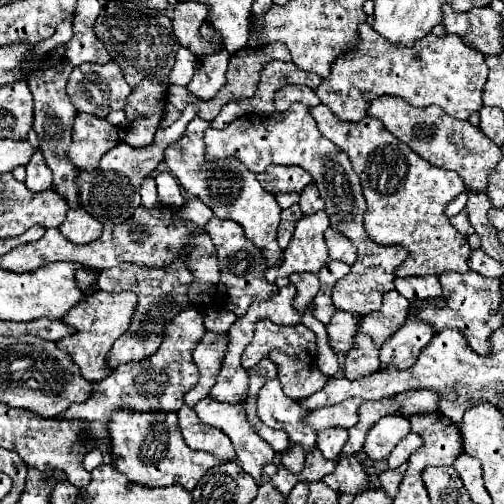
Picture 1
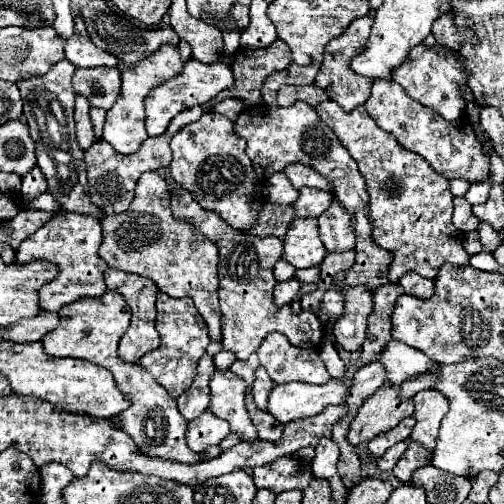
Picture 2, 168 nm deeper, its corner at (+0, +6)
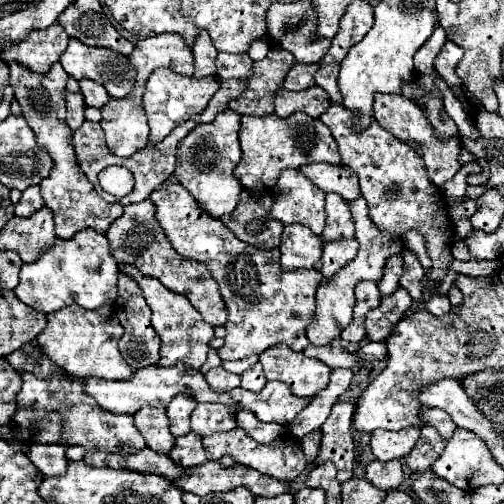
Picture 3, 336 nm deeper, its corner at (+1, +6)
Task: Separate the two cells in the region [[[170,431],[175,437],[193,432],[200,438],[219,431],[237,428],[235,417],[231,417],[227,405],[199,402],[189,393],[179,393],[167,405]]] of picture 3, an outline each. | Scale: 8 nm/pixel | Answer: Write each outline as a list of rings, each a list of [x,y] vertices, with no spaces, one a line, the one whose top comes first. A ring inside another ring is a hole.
[[[179,393],[167,405],[170,431],[175,437],[181,437],[191,432],[190,416],[199,401],[189,393]]]
[[[199,402],[192,411],[190,420],[191,432],[200,438],[237,428],[235,417],[231,417],[227,405],[220,403]]]

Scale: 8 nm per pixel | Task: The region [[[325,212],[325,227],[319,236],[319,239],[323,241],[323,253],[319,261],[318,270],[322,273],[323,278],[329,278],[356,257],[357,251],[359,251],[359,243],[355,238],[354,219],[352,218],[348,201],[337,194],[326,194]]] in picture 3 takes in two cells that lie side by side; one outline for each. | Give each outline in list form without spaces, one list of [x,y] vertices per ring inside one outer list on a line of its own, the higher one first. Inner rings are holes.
[[[326,194],[326,221],[319,239],[323,244],[329,241],[352,240],[355,238],[355,225],[348,201],[337,194]]]
[[[356,238],[323,244],[323,253],[318,265],[323,278],[332,277],[334,273],[344,268],[344,265],[356,257],[357,251],[359,251],[359,243]]]

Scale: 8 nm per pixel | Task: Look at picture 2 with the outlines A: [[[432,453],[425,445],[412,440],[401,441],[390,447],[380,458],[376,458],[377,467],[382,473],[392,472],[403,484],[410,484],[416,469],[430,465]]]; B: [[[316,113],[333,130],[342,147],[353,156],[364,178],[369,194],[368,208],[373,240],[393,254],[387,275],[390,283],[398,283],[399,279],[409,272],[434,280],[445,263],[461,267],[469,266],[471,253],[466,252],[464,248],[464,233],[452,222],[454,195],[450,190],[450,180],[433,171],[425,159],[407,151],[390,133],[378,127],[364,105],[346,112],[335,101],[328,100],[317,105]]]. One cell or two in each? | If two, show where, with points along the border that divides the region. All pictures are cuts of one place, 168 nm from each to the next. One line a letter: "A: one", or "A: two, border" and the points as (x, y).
A: two, border (408, 442), (406, 449), (392, 468), (392, 471)
B: one

